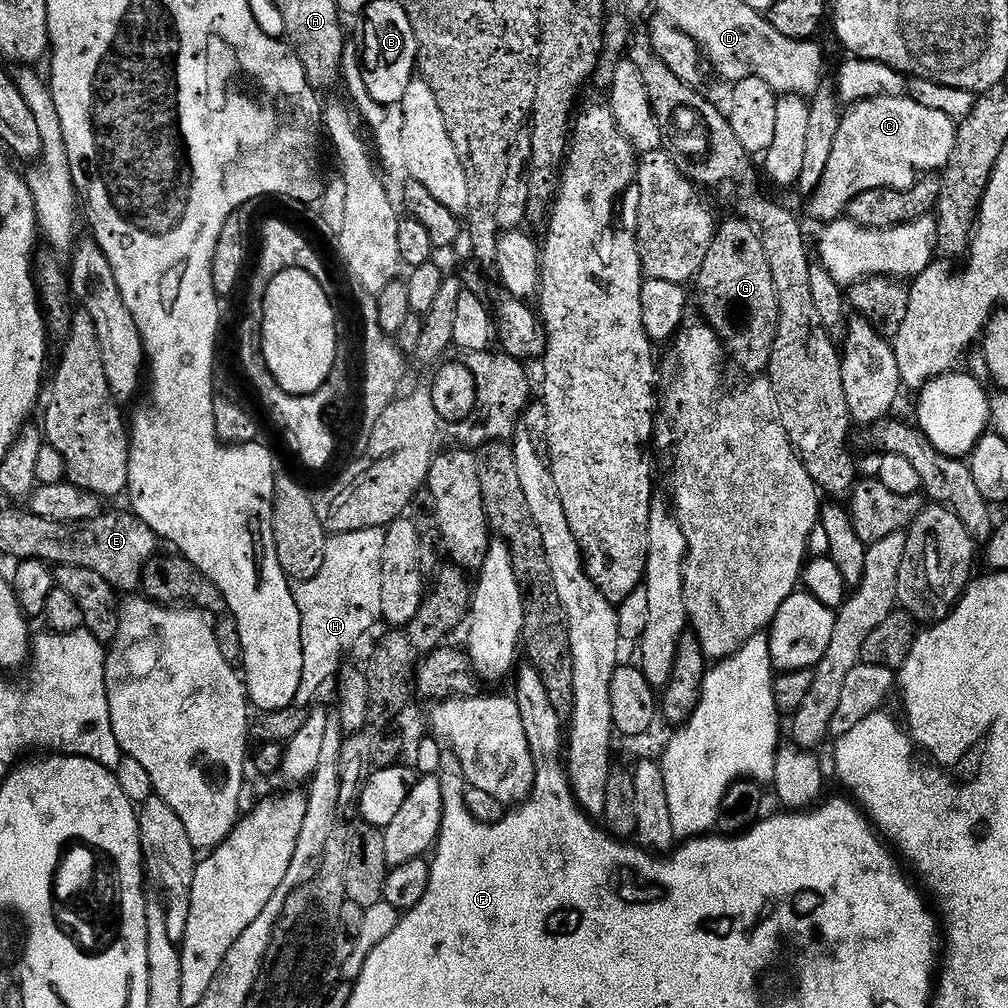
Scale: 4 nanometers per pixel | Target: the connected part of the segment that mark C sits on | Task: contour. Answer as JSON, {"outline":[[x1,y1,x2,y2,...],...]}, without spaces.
{"outline":[[900,94,869,95,855,101,851,105,853,108,841,115,840,129,834,138,834,150,830,152,830,162,826,162,826,174,822,174,822,182,809,199,812,201,808,204,808,212,814,219,824,220,823,222,839,220,847,213,848,203,858,198,858,194,879,188,893,188,904,192,907,188,913,188,921,176,939,173,948,164,950,154,954,152,957,121,938,110,922,106,907,95,896,95]]}

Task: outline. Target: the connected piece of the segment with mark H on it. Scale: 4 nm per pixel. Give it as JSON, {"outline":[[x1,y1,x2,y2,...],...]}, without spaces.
{"outline":[[367,528,366,530,354,530,353,532,337,532,329,535,326,540,326,558,322,562,322,570,318,570,318,574,309,580,299,581,293,587,292,593,296,599,296,605,300,611,302,618,302,654,304,661,302,662,302,682,298,682,298,694,296,695,295,707,311,709,317,703,316,695,327,686,328,683,337,679,338,673,345,663,344,652,348,652,372,627,375,626,376,620,382,617,382,548,385,545,384,528]]}

